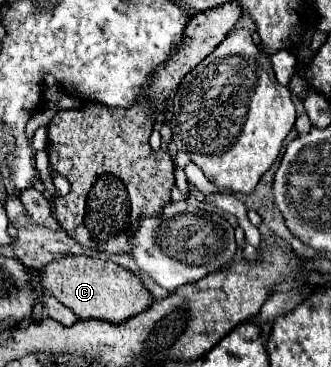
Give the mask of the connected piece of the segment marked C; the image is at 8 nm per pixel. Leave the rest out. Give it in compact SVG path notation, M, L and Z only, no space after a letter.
M69 255L47 263L39 273L43 289L49 291L59 303L69 307L79 319L103 319L111 323L123 323L133 315L145 311L153 301L141 279L113 261L103 261L85 255Z

